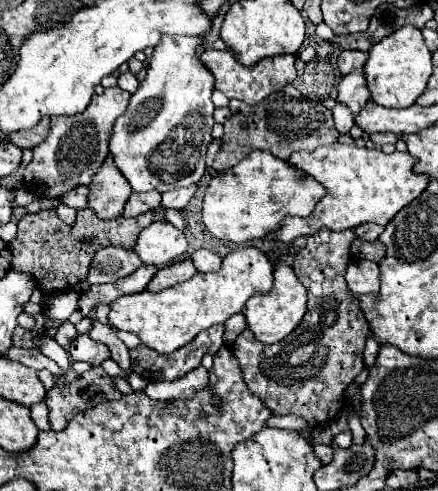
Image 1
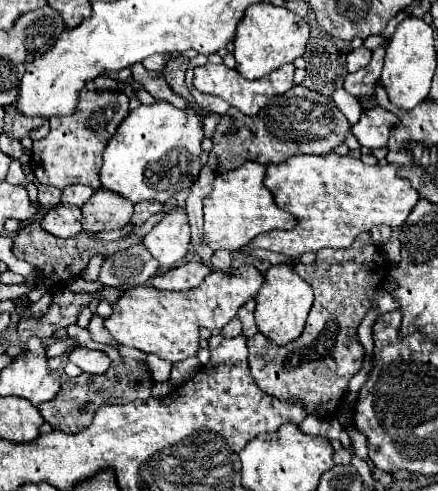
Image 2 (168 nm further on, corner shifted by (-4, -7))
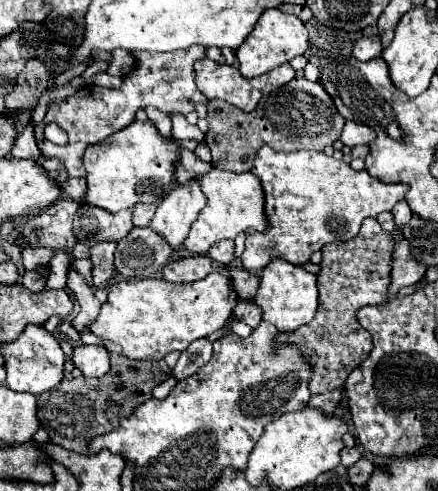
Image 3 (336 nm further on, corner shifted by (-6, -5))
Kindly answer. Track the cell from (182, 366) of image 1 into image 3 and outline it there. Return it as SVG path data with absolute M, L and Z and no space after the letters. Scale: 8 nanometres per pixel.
M240 299L238 305L236 305L236 309L234 309L234 317L236 317L238 321L250 325L250 327L256 327L256 325L260 323L262 313L260 313L260 307L258 307L258 305L248 305L248 303L244 303L244 301Z

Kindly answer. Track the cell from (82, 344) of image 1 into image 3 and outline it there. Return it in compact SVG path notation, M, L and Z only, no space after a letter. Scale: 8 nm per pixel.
M84 345L84 347L76 347L72 353L72 361L74 365L82 371L82 375L86 377L100 377L104 373L108 373L110 369L110 361L108 361L110 353L106 349L102 349L100 345Z

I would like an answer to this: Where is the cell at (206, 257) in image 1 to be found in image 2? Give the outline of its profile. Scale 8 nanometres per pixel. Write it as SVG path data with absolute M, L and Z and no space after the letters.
M218 249L218 251L214 251L214 255L212 255L212 265L220 267L220 269L230 267L230 265L232 265L232 253L230 253L228 249Z

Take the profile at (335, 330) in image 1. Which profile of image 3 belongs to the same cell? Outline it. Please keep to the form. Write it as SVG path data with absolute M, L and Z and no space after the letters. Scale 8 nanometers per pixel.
M368 219L364 221L364 225L360 227L360 233L346 243L332 243L326 245L322 249L322 263L320 263L320 271L316 273L318 277L318 291L320 291L320 307L316 317L290 333L278 333L276 335L276 345L294 345L300 355L306 359L306 363L310 365L310 381L308 381L308 389L312 395L318 393L326 393L326 391L334 391L334 389L344 389L348 375L364 361L364 357L368 357L368 353L372 351L372 337L366 329L362 329L362 325L356 319L356 309L362 309L366 305L378 305L382 301L386 301L386 291L388 291L388 283L390 283L390 267L392 267L392 251L394 251L394 243L390 233L384 233L378 225L376 219Z

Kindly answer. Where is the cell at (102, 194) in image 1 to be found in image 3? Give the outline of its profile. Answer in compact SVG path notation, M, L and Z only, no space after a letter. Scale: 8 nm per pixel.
M84 203L74 217L74 233L78 241L88 247L98 241L120 241L132 227L132 209L110 213L102 207Z

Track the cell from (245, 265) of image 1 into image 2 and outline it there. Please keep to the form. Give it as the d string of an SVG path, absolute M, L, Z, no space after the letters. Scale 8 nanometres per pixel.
M242 265L232 277L210 273L196 289L186 291L162 291L152 285L132 287L126 289L112 305L112 315L104 319L104 327L120 345L176 363L196 355L202 327L210 331L222 329L232 321L238 309L258 293L262 283L264 275L256 267Z

